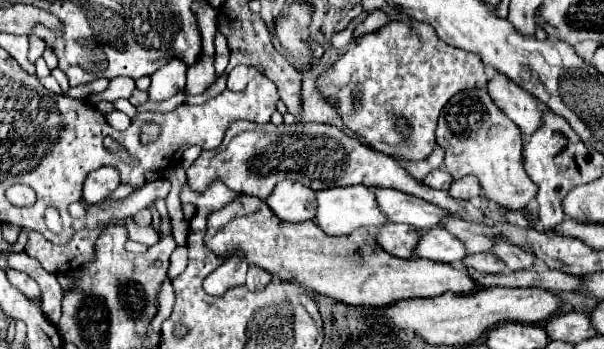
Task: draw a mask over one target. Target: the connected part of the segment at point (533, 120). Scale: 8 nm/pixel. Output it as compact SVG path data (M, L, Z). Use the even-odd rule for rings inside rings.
M496 73L488 81L488 93L492 101L520 127L522 133L530 135L540 127L542 121L536 97L532 97L502 73Z

